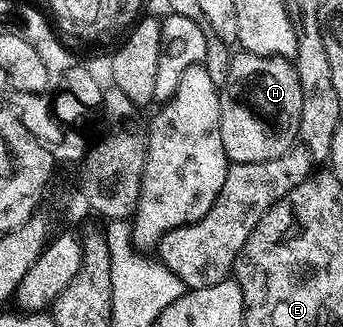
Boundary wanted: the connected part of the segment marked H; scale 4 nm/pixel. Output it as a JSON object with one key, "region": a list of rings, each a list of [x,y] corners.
{"region":[[[233,53],[226,84],[219,87],[219,92],[222,148],[229,163],[258,164],[274,160],[297,145],[302,116],[302,84],[289,59]]]}

